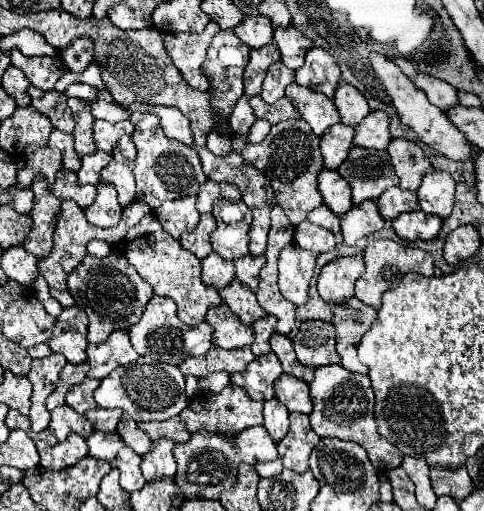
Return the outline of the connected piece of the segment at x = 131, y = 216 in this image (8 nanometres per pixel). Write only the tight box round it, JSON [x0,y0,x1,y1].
[38,200,150,308]

